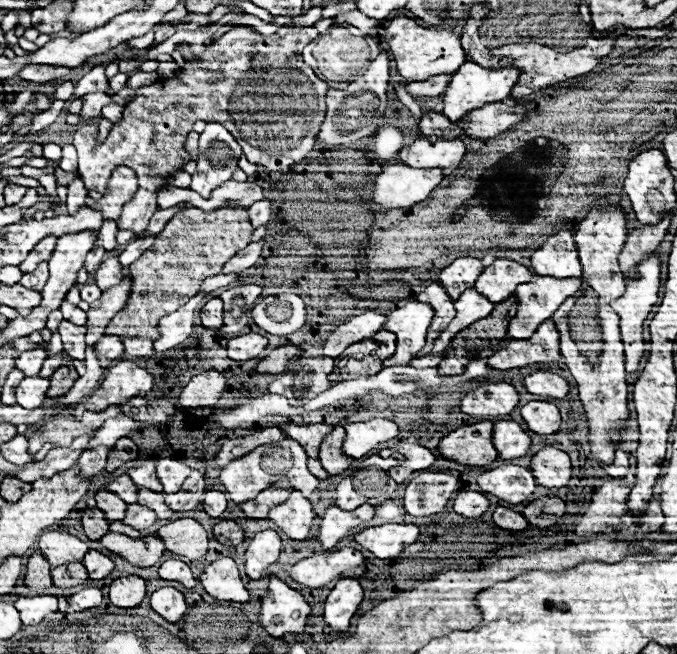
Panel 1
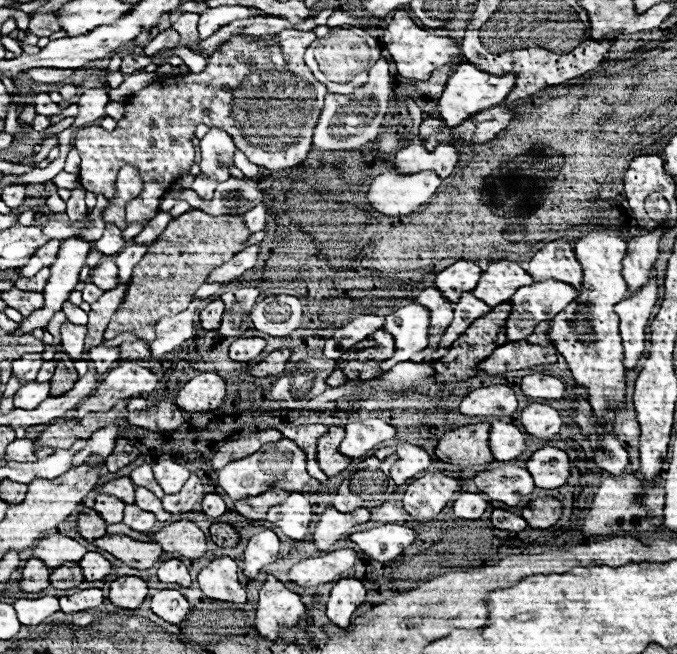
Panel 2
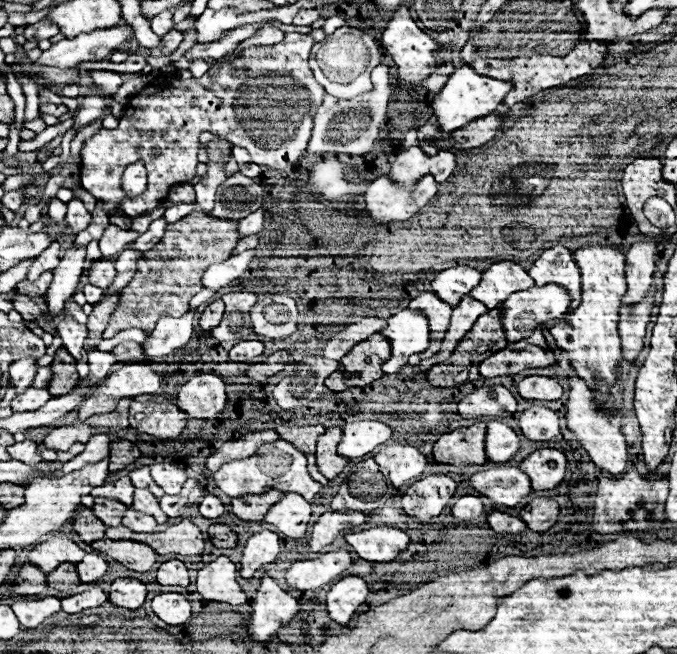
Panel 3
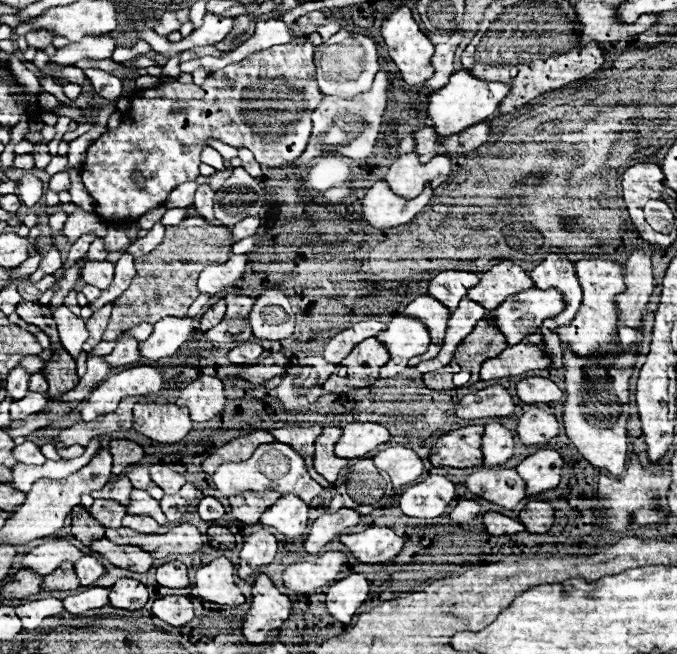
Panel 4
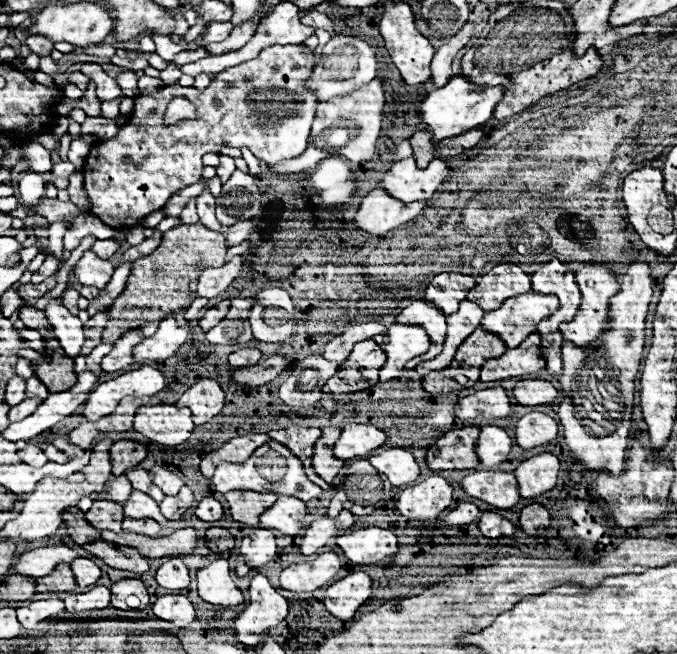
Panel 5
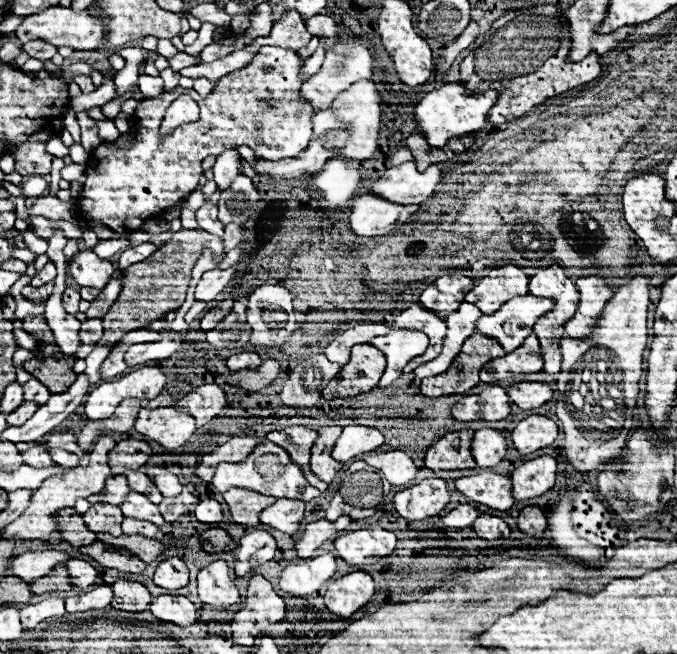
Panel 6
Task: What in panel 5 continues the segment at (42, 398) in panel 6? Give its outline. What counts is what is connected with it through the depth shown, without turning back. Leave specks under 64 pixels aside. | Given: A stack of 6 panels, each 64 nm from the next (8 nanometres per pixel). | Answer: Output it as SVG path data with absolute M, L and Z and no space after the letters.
M32 376L32 378L26 380L26 396L28 396L28 398L40 398L40 400L46 400L48 394L50 394L50 392L46 390L46 386L44 386L36 376Z

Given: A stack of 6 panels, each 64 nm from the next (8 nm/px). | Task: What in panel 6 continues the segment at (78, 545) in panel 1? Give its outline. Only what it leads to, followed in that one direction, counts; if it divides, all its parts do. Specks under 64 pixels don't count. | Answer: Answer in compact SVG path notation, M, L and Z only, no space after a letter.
M40 550L40 552L24 552L12 560L10 576L18 576L20 580L32 584L36 578L42 578L56 564L70 560L68 554L60 550Z

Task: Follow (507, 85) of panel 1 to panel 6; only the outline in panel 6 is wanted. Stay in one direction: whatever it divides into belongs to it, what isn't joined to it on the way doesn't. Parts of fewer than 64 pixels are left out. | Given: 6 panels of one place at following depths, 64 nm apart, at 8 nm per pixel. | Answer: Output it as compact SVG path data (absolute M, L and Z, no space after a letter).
M444 84L438 90L428 92L414 108L414 120L418 122L420 134L432 148L444 148L450 138L460 138L472 132L480 132L486 126L486 114L498 100L498 92L488 90L482 94L468 92L462 84Z

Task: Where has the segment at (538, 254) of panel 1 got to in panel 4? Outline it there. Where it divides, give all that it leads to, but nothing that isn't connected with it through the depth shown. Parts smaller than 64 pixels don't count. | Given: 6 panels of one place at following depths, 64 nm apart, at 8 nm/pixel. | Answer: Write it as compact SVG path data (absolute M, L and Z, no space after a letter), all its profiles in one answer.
M548 254L548 258L542 260L540 266L536 266L530 272L530 278L534 280L534 286L540 290L556 288L566 302L564 312L560 312L558 316L552 316L550 320L544 320L544 324L540 326L542 336L550 336L556 332L558 326L570 324L570 320L574 320L582 302L582 288L578 284L572 262L562 258L560 254Z

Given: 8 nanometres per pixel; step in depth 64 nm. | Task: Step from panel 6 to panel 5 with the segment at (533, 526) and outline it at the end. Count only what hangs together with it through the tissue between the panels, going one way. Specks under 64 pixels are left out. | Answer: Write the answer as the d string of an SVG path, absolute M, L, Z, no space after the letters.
M530 504L522 508L520 514L520 528L530 536L542 536L544 530L550 526L550 514L540 504Z

